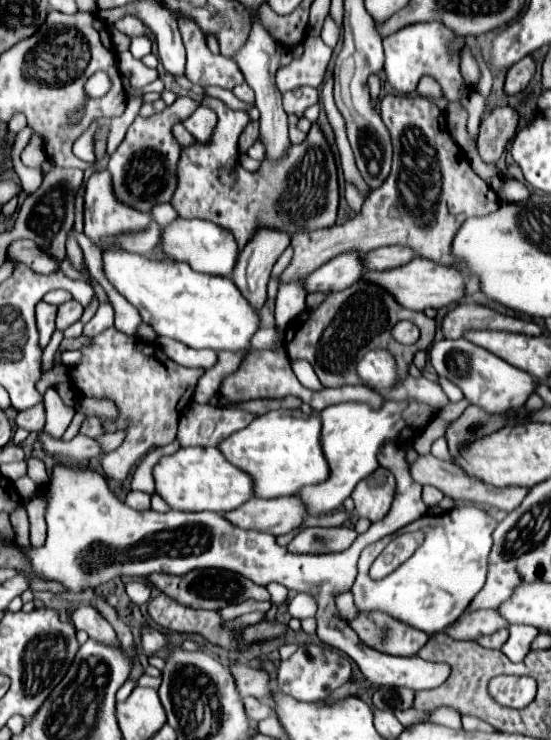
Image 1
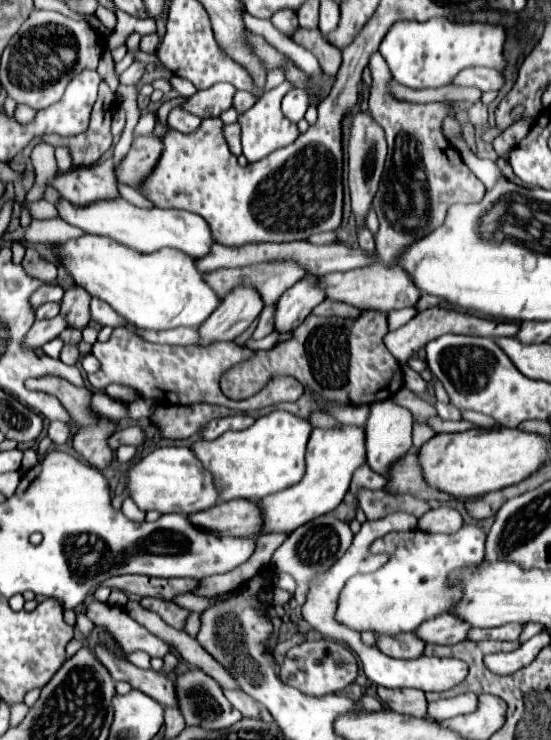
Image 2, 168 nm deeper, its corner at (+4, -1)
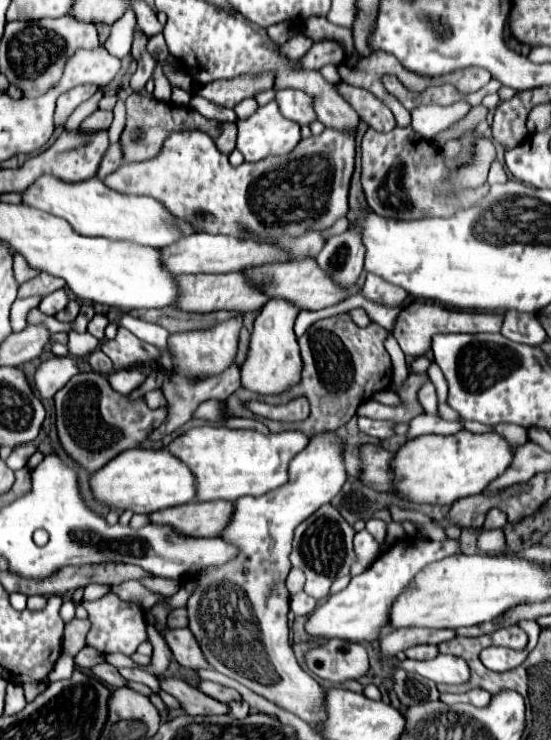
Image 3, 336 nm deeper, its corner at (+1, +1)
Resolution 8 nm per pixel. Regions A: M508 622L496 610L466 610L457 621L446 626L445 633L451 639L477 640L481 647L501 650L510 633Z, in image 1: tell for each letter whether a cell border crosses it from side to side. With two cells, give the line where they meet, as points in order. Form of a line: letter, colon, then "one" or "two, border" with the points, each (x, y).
A: two, border (506, 627), (498, 628), (489, 634), (482, 634), (477, 640)

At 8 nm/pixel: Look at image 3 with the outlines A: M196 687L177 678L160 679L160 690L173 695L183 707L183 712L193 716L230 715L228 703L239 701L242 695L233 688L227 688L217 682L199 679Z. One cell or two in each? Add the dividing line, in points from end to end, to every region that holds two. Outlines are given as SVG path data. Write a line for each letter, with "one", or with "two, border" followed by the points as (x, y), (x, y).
A: two, border (196, 687), (214, 699), (227, 703)

